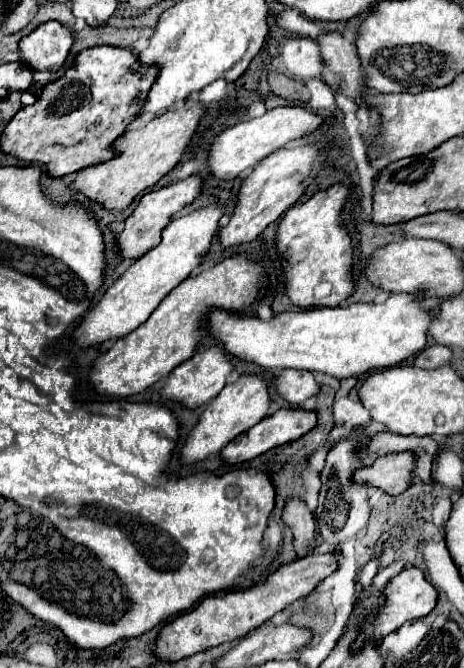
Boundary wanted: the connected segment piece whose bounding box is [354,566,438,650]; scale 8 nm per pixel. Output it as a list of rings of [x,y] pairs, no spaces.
[[[418,566],[404,568],[398,576],[394,576],[394,578],[386,584],[384,596],[386,596],[384,608],[380,608],[380,612],[374,616],[372,622],[364,624],[362,634],[360,634],[360,638],[356,640],[356,644],[354,644],[354,650],[360,648],[366,638],[372,638],[374,642],[380,642],[386,634],[390,634],[390,632],[394,632],[396,628],[400,628],[406,620],[414,620],[414,618],[426,616],[426,614],[436,606],[436,600],[438,600],[436,588],[426,580],[424,572],[422,572]]]

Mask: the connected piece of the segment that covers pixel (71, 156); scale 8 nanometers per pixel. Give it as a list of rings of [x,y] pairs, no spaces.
[[[104,44],[82,50],[82,54],[76,58],[76,64],[62,78],[46,84],[38,96],[38,102],[22,108],[10,126],[6,126],[6,134],[2,134],[2,150],[30,164],[44,166],[50,176],[66,176],[98,162],[106,162],[116,154],[114,142],[126,134],[128,126],[138,118],[138,110],[146,104],[148,92],[156,78],[158,66],[142,64],[138,54],[128,48]]]

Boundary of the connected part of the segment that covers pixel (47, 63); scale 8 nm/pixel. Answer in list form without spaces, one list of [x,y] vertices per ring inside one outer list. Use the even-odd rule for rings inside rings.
[[[52,20],[40,24],[34,32],[20,40],[20,54],[32,70],[56,72],[64,68],[74,42],[74,32]]]

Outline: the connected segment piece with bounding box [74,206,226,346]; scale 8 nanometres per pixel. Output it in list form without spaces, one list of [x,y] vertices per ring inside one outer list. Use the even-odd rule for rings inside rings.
[[[204,206],[198,210],[190,210],[188,214],[172,220],[164,232],[162,242],[138,258],[116,282],[112,288],[104,292],[100,302],[92,312],[88,312],[74,332],[74,340],[80,346],[100,344],[110,338],[126,336],[140,324],[148,320],[152,310],[166,298],[182,280],[186,280],[208,254],[214,236],[220,230],[220,218],[226,214],[226,206]]]

